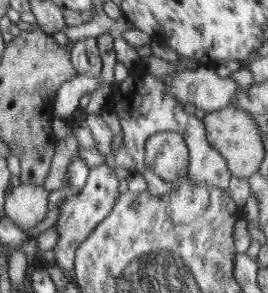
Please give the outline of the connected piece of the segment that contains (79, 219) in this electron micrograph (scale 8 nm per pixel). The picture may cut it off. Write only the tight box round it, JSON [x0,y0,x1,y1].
[52,162,124,275]

